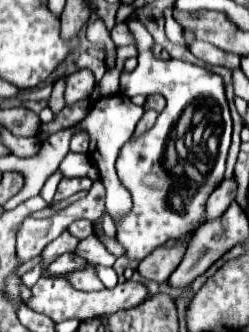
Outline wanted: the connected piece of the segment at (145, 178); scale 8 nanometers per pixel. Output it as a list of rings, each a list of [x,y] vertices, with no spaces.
[[[132,18],[128,28],[138,40],[138,65],[130,74],[120,74],[120,92],[132,98],[146,96],[144,90],[152,90],[166,98],[166,108],[156,124],[142,136],[128,140],[116,160],[118,176],[134,202],[128,214],[114,218],[116,238],[130,260],[141,261],[166,240],[180,238],[196,228],[208,196],[224,178],[232,120],[220,76],[182,60],[164,62],[154,58],[146,26]]]

